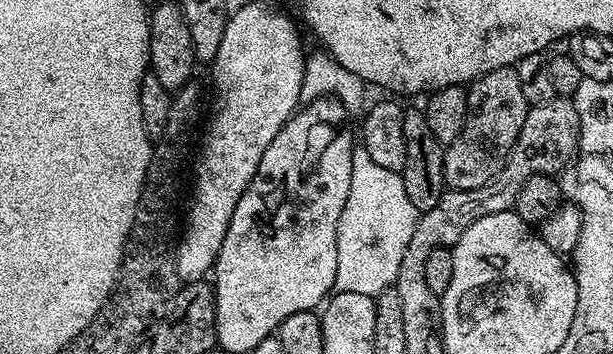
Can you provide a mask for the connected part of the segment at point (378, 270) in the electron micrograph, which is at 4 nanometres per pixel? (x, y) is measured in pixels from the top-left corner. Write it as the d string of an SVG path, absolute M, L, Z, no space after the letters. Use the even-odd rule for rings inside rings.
M361 145L353 152L353 176L349 180L349 200L341 208L341 220L337 224L337 276L335 290L341 293L355 292L375 298L381 292L392 289L397 280L397 268L401 268L401 256L413 240L415 226L419 223L420 211L413 208L413 200L405 192L400 171L381 168L373 156Z

